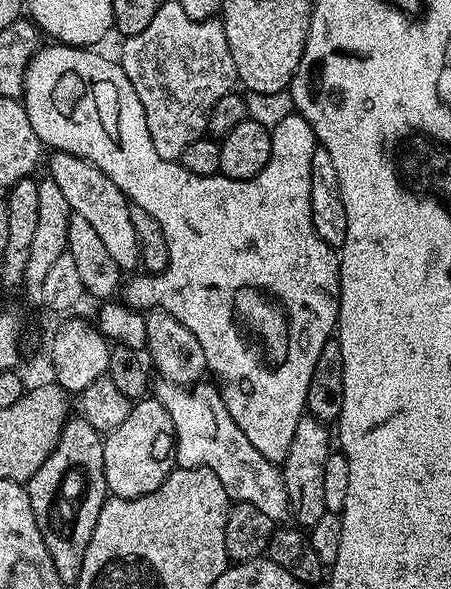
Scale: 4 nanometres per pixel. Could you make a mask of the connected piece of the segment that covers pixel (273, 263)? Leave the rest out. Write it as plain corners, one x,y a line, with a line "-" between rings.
50,42
39,47
38,52
30,59
26,68
26,77
22,88
21,101
26,106
28,122
32,122
32,130
36,130
36,138
47,149
57,152
67,152
76,158
84,158
89,164
94,164
125,195
131,204
140,206
156,222
160,222
160,230
164,234
166,243
166,269
155,274
141,274
125,283
122,290
124,302
129,308
141,310
158,310
171,314
188,330
196,334
200,346
212,350
212,359
207,361
207,371
215,374
215,381
226,409
232,415
233,421
244,431
245,437
256,446
260,454
264,454
270,461
280,464
286,459
288,447
292,444
296,427
305,415
308,385
311,382
312,372
316,368
316,361
320,358
320,352
324,348
324,342
328,342
334,335
338,326
338,295
340,294
340,282
338,281
338,257
339,253
328,246
316,234
312,226
312,206
310,195
312,194
312,154
316,147
312,126
300,115
292,115
284,118
271,131
272,154
268,158
268,166
260,170
256,178
247,180
230,180
221,174
216,176
201,176
192,174
184,165
176,160
165,160
156,154
156,146
152,146
152,138
148,134
148,122
144,118
144,106
140,106
140,98
136,98
136,90
132,90
132,82
128,82
128,74
124,74
121,63
117,59
109,60
101,56
98,50
89,47
72,48
68,44

